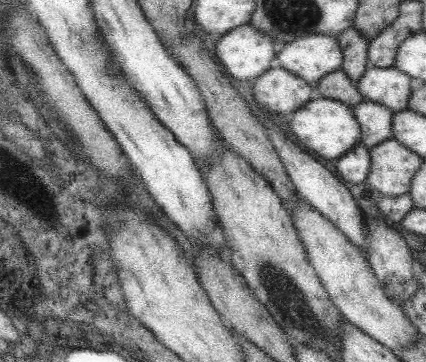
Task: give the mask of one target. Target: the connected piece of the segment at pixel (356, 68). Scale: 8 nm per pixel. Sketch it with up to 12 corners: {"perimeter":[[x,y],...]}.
{"perimeter":[[353,27],[336,37],[340,70],[352,82],[364,73],[368,40]]}

